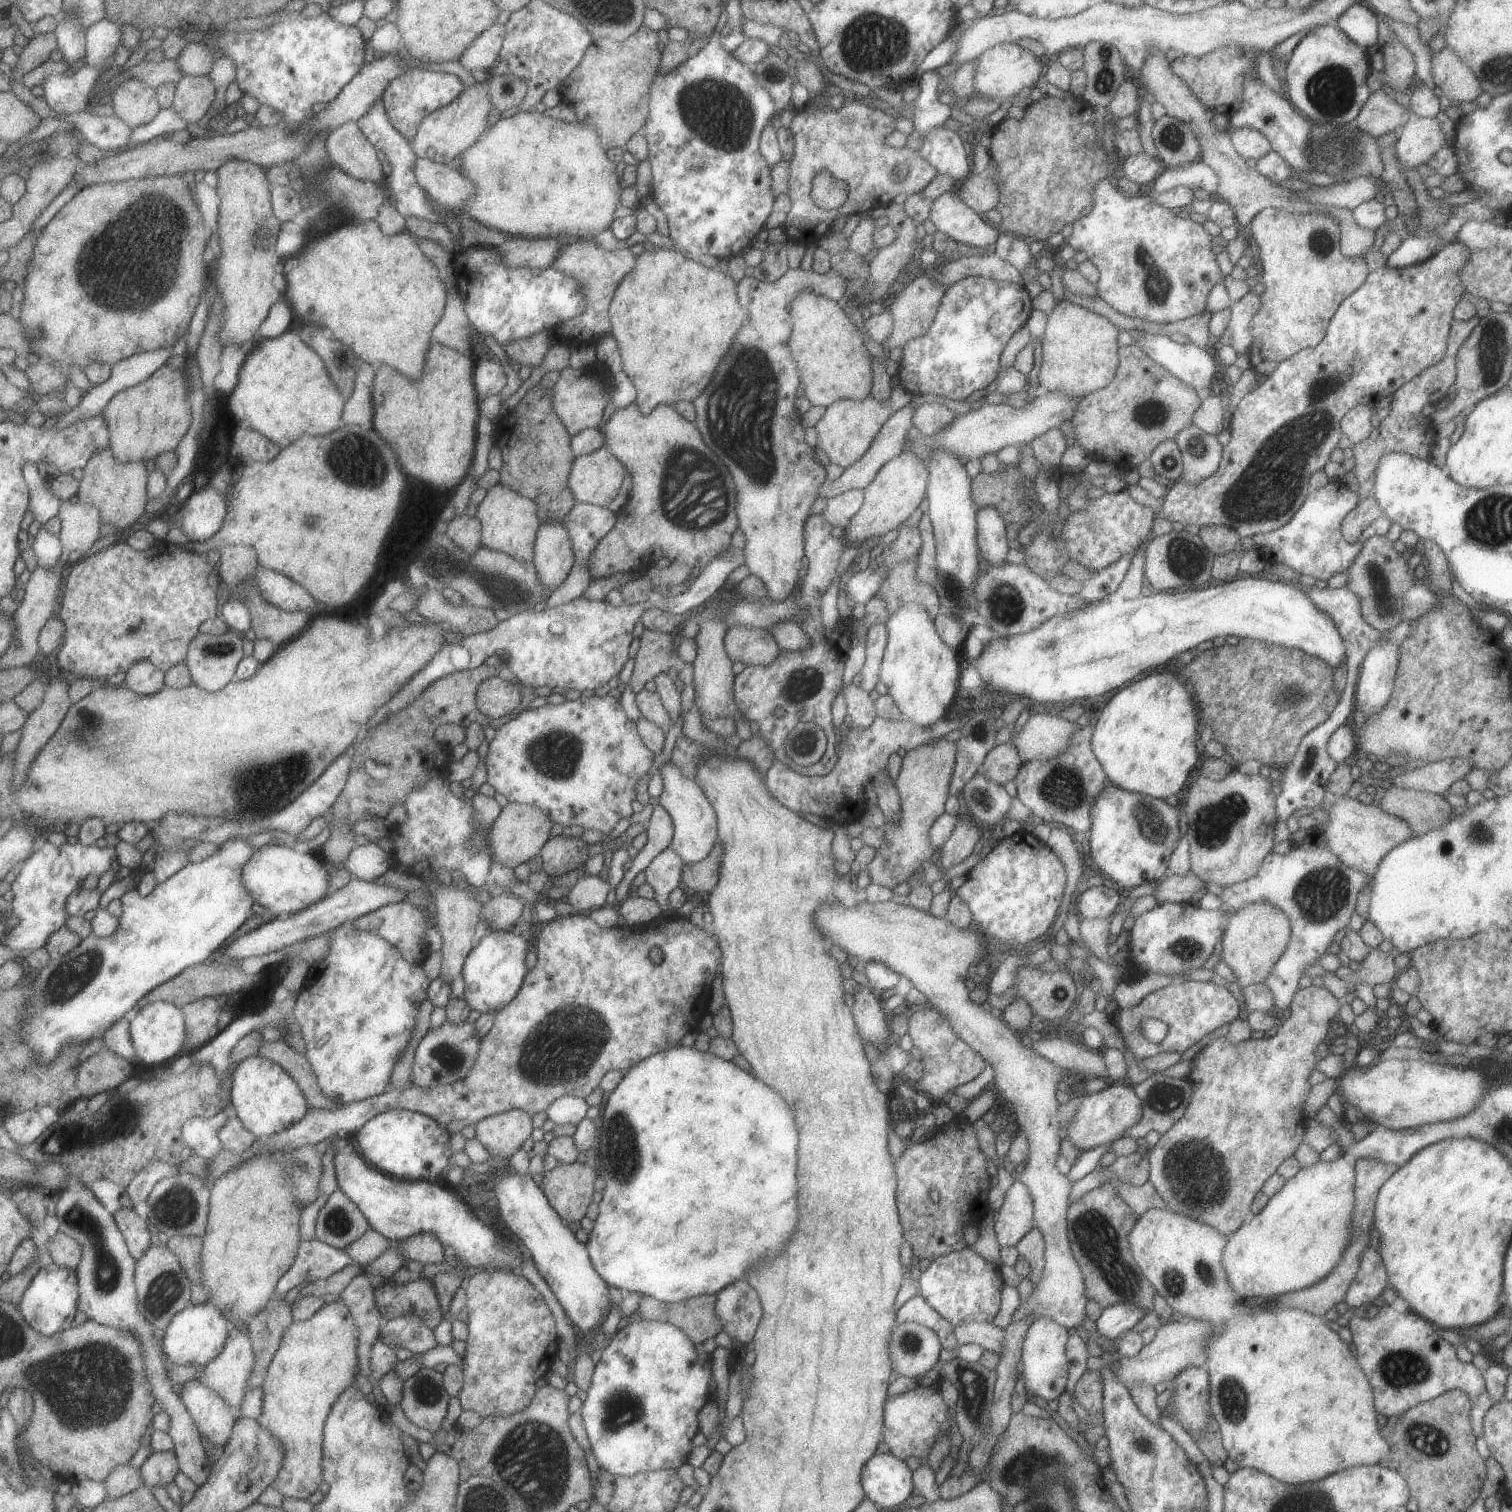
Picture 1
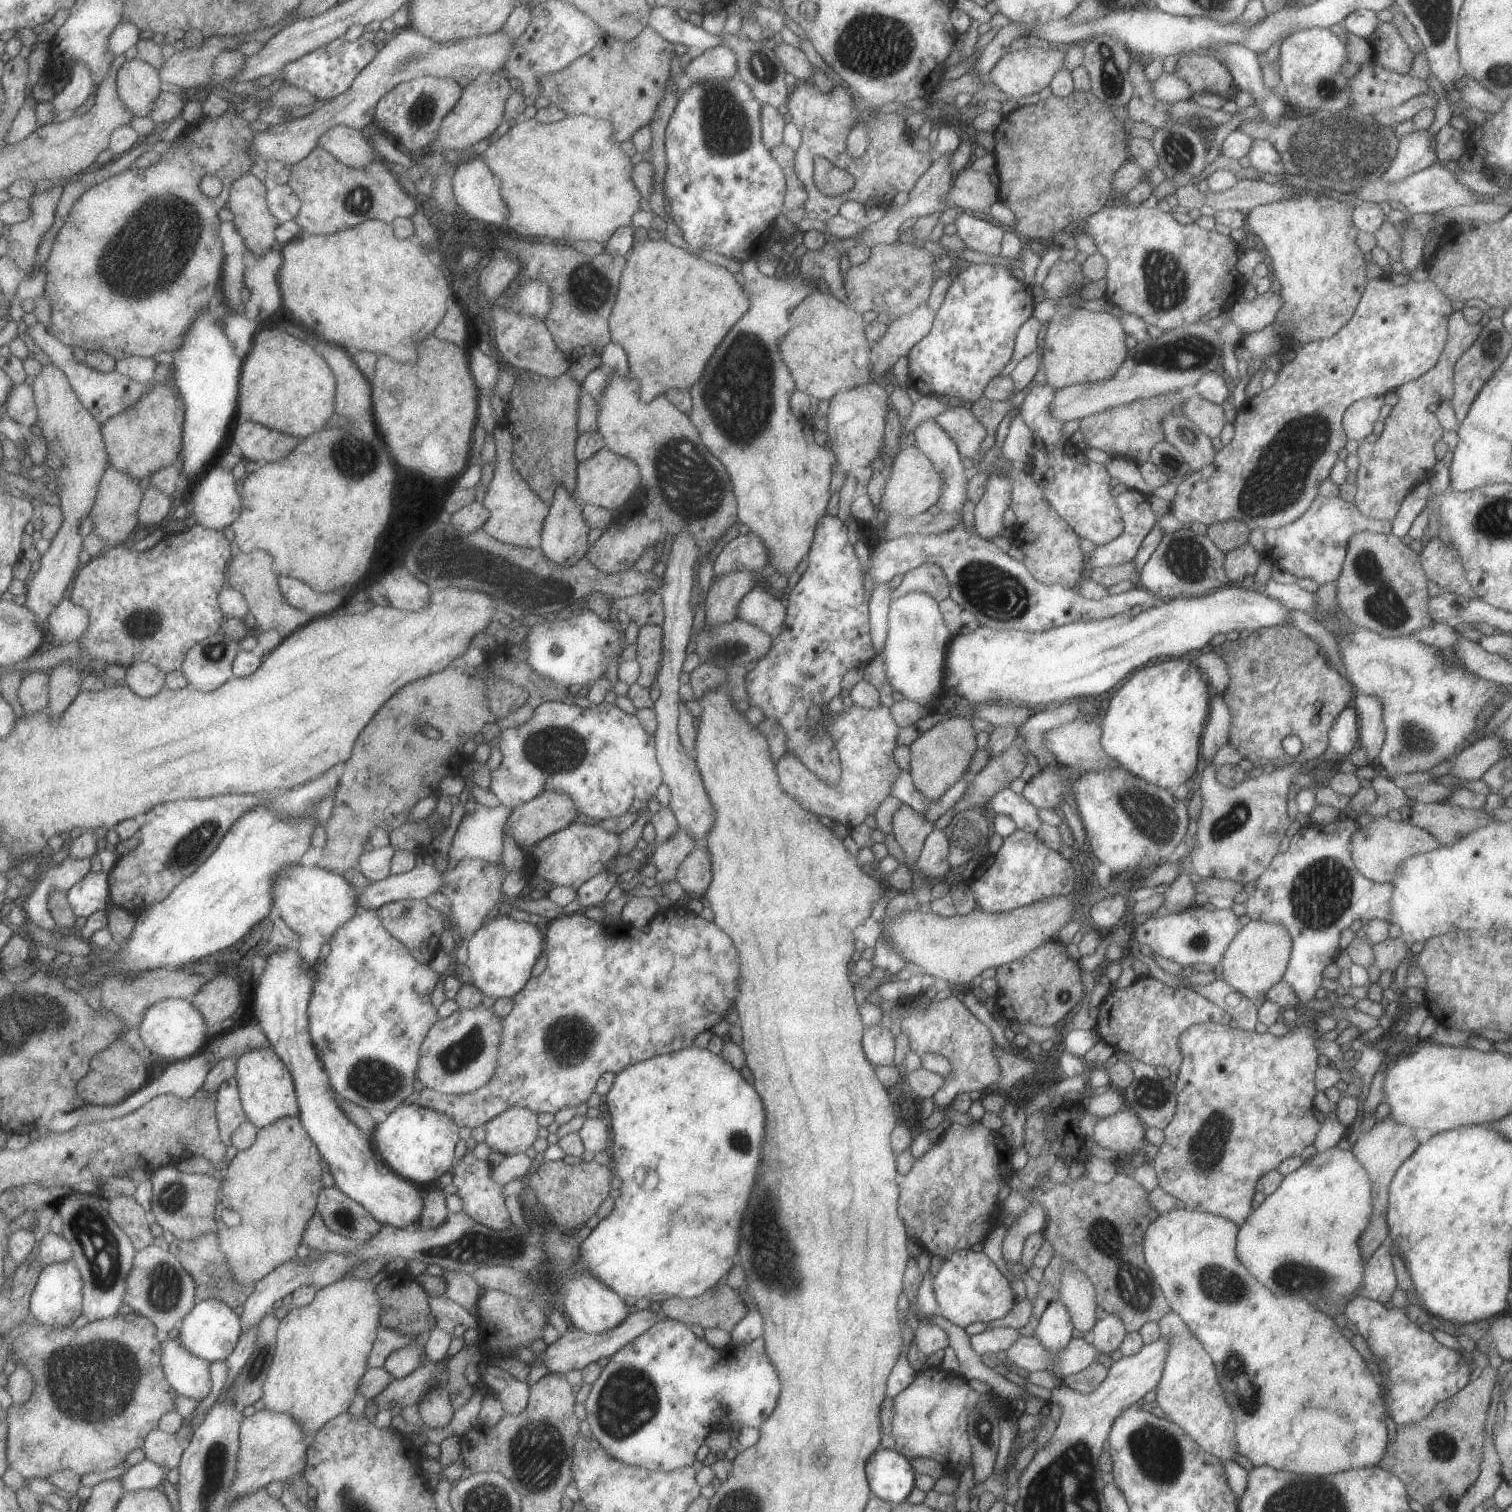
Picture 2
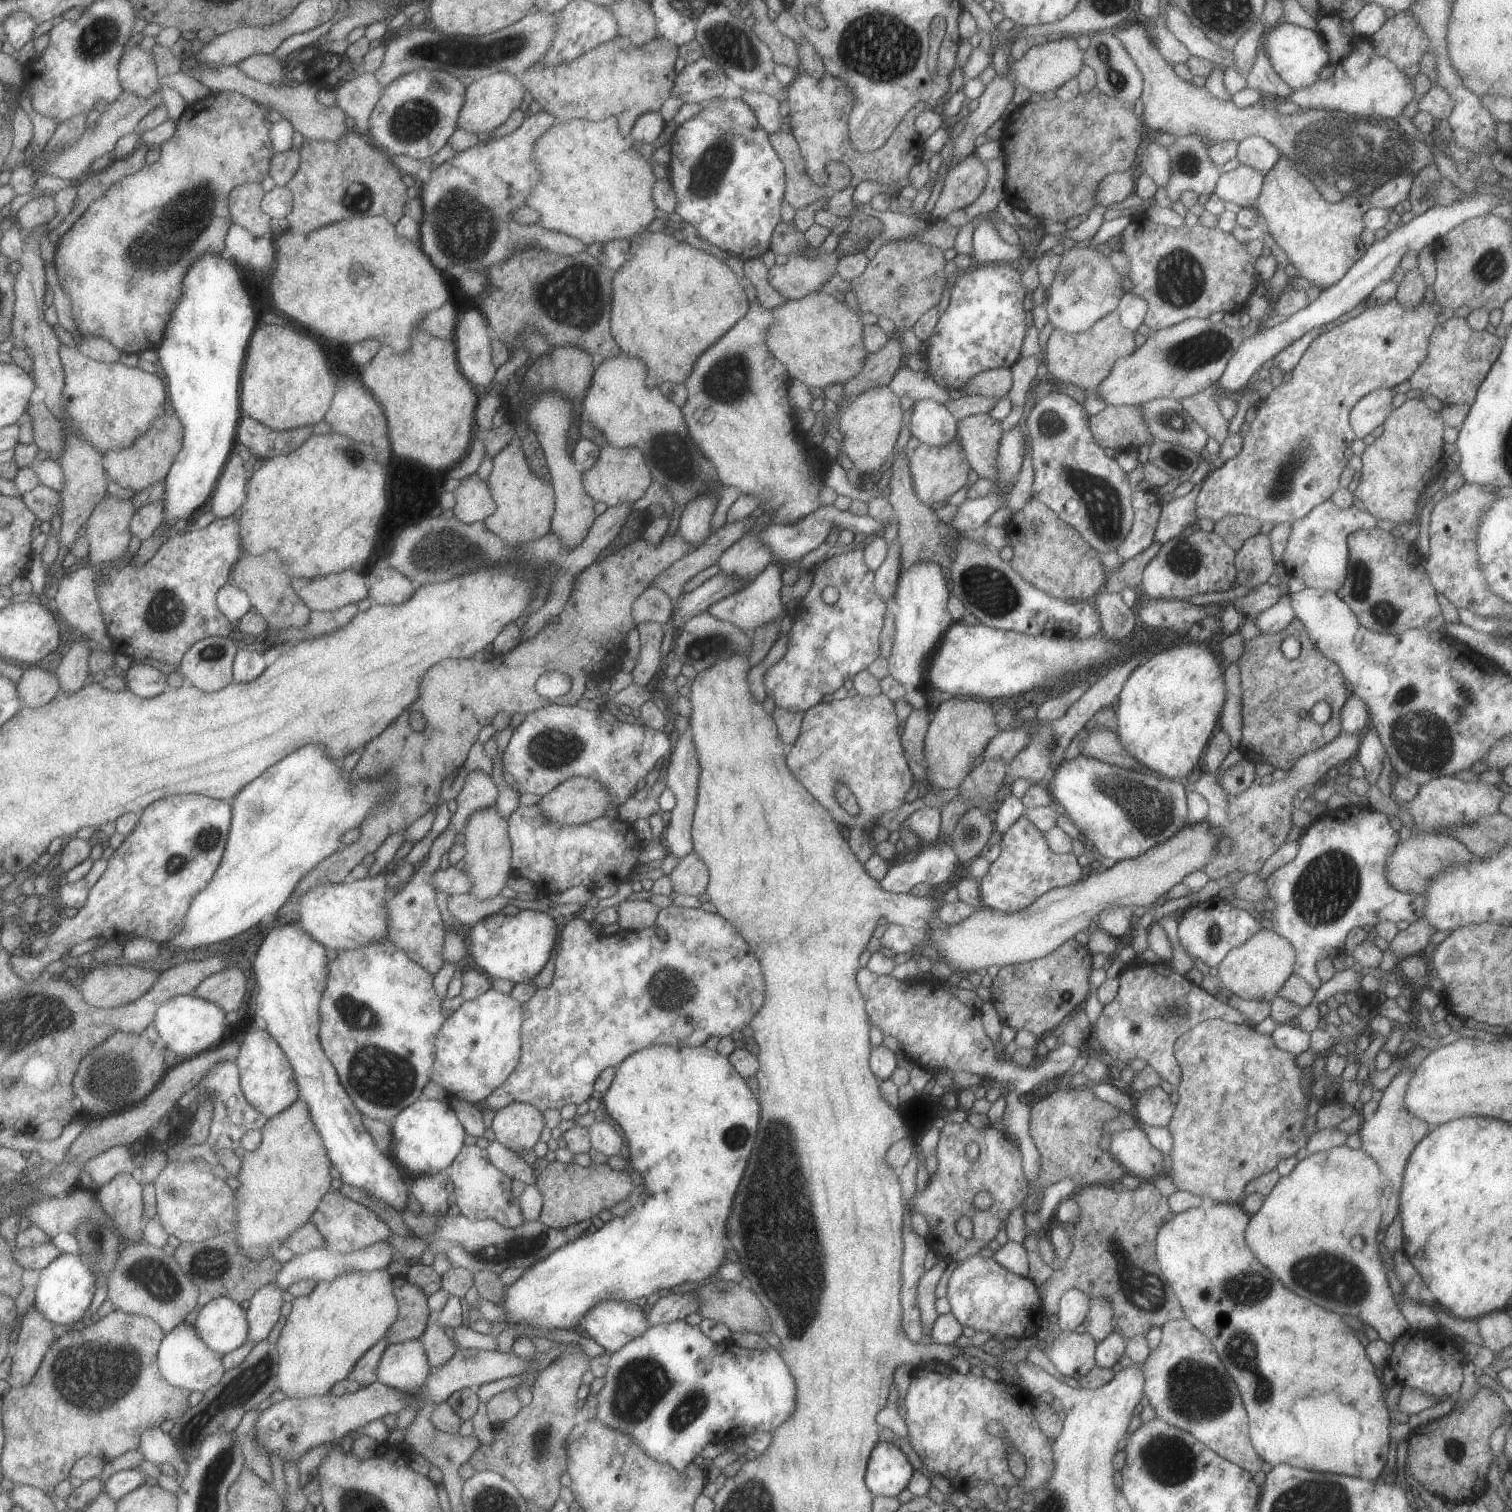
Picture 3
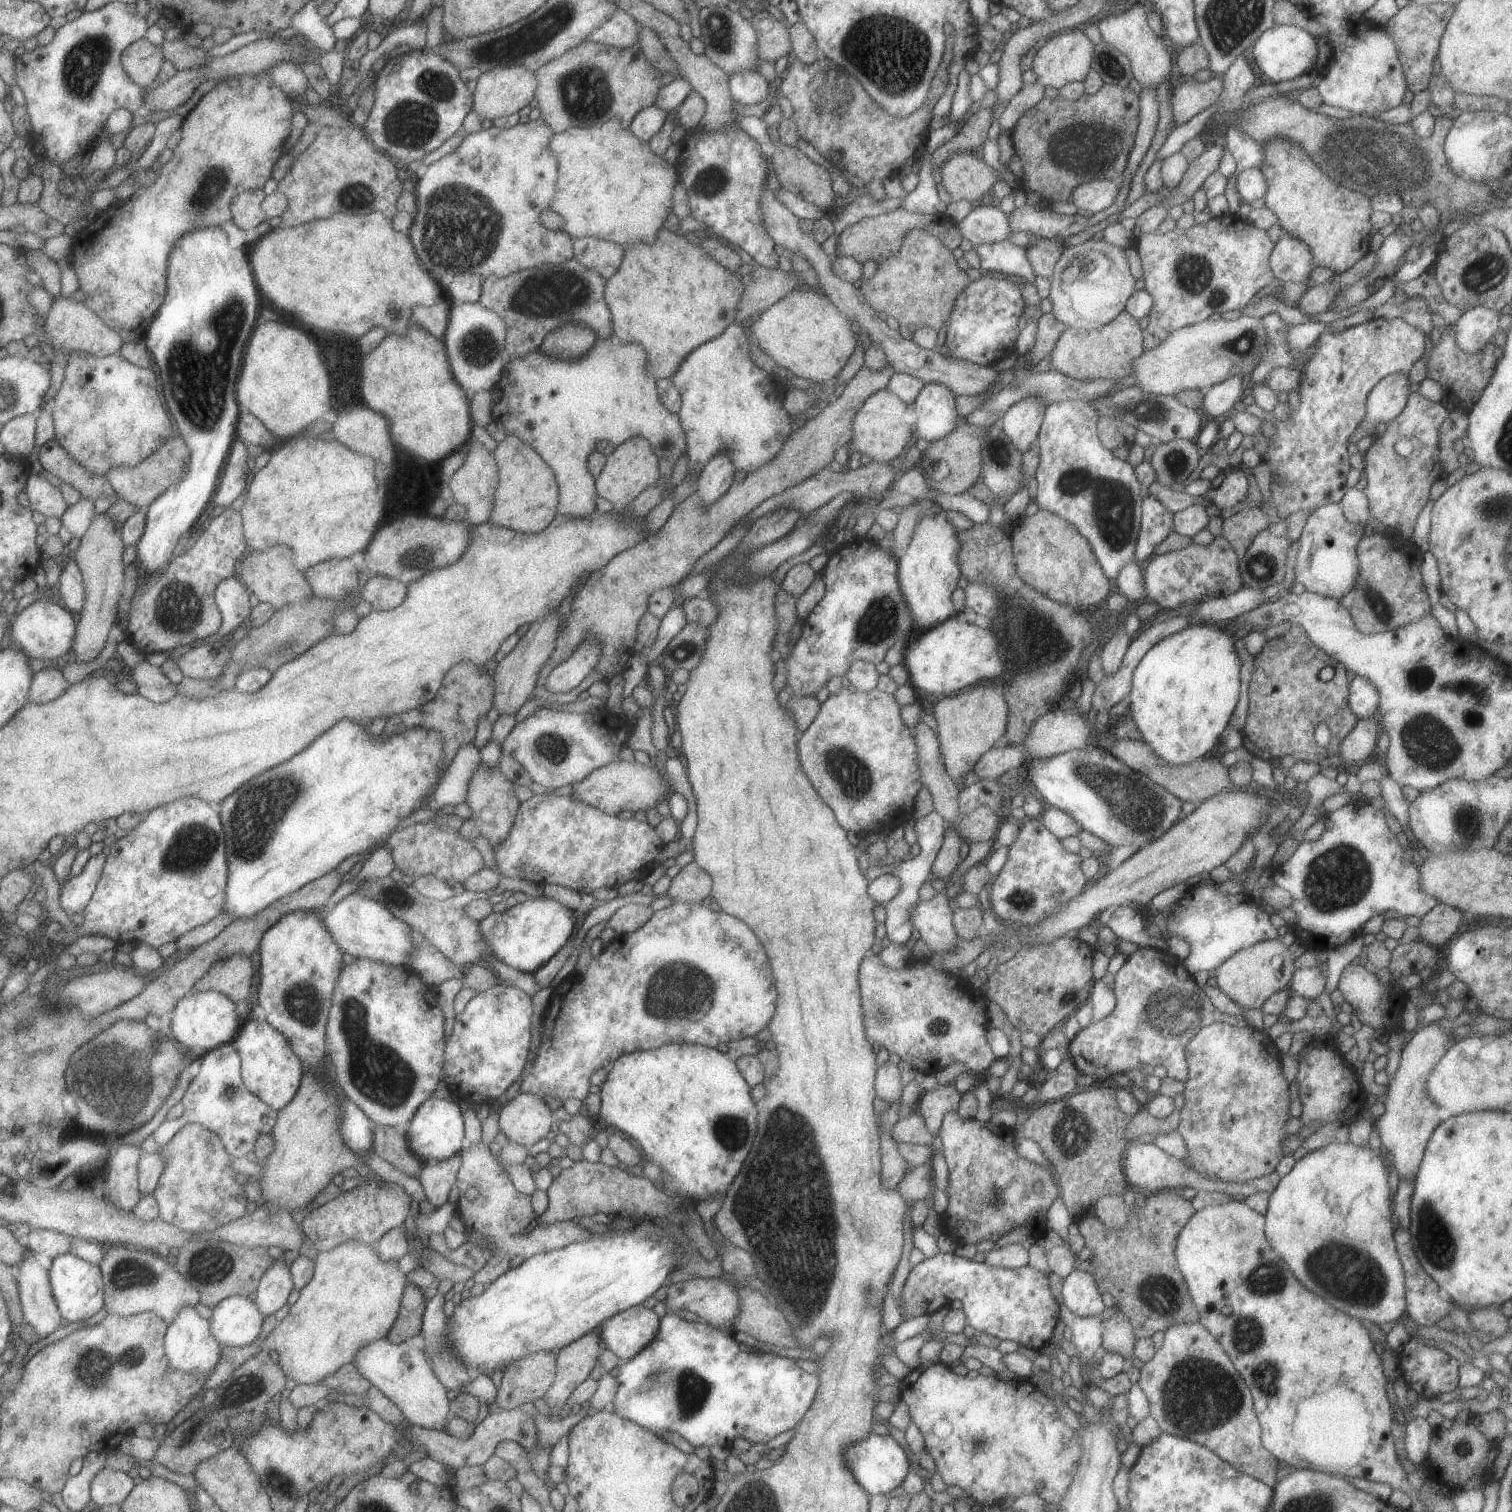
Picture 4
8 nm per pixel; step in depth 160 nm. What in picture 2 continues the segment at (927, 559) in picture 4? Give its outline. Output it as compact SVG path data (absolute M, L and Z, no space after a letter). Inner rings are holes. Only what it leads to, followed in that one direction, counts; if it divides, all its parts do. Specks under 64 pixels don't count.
M909 592L900 598L893 599L888 611L888 630L884 643L884 650L881 654L885 670L885 678L893 691L899 692L909 702L919 704L926 710L927 704L933 702L941 692L941 680L946 676L945 658L947 648L952 639L951 632L945 626L937 602L931 600L923 592Z

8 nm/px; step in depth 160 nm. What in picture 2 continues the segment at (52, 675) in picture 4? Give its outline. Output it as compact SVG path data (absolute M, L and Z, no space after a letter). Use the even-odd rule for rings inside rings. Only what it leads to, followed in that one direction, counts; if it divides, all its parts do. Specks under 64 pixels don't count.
M45 671L24 674L18 689L18 699L25 714L47 709L50 700L50 674Z

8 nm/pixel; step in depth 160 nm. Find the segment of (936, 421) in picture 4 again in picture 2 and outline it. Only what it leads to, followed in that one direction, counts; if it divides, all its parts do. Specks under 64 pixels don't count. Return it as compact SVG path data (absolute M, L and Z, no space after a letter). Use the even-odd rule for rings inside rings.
M923 420L923 422L917 424L912 430L915 437L916 448L924 455L927 456L927 460L931 462L935 472L939 474L939 478L943 478L943 486L941 486L941 494L935 502L940 512L945 514L955 514L957 518L961 518L963 503L968 499L967 497L967 480L965 479L965 470L962 464L962 457L955 446L955 442L947 435L947 432L943 432L939 426L935 426L935 420Z

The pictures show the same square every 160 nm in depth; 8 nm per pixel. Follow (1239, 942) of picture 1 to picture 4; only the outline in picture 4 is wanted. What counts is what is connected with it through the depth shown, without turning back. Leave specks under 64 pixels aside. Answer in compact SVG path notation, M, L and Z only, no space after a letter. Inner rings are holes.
M1280 938L1261 940L1253 946L1231 954L1225 962L1217 966L1216 987L1240 1008L1258 1009L1275 992L1286 989L1294 972L1294 958Z

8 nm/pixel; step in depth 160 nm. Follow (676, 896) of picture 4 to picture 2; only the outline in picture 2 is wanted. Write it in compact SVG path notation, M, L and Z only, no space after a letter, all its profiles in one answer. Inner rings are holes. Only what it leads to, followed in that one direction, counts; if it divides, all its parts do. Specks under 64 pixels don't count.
M706 847L693 850L677 868L675 881L692 897L702 897L711 882L711 858Z

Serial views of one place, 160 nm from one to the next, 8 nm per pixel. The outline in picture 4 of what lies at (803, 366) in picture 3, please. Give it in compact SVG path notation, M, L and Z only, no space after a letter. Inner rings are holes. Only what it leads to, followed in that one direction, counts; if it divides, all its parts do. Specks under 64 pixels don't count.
M789 291L749 322L755 343L781 369L814 383L831 382L845 366L856 345L851 323L823 294Z

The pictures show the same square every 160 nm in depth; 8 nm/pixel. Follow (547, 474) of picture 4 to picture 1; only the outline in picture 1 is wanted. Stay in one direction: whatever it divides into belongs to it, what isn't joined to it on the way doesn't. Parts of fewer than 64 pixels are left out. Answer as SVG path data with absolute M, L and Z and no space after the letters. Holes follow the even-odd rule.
M497 483L488 489L487 494L475 510L480 526L480 545L487 550L495 550L499 554L507 554L519 562L531 562L533 544L540 522L536 514L535 504L519 496L511 487Z

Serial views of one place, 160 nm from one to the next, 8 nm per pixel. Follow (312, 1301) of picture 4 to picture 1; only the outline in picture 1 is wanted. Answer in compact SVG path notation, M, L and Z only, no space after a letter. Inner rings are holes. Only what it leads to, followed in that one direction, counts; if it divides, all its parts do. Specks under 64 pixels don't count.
M338 1297L328 1299L309 1320L293 1322L283 1336L266 1382L263 1415L257 1422L283 1442L286 1461L271 1484L284 1497L308 1499L323 1482L324 1429L339 1394L356 1382L358 1371L356 1328Z

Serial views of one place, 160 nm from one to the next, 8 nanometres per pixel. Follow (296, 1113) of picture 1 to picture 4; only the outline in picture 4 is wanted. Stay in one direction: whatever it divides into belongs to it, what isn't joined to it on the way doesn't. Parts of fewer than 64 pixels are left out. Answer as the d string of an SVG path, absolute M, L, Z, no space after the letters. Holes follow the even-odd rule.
M247 1017L233 1044L242 1056L243 1082L257 1098L261 1098L277 1111L294 1101L302 1086L306 1070L303 1060L295 1054L294 1048L283 1032L279 1032L267 1020L257 1022Z

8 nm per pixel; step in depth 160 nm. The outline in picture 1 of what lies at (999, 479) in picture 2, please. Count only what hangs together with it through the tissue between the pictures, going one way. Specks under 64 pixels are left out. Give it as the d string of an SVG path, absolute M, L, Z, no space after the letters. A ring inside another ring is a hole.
M993 506L977 509L976 538L977 549L982 562L989 566L1003 566L1007 562L1007 536L1005 523Z

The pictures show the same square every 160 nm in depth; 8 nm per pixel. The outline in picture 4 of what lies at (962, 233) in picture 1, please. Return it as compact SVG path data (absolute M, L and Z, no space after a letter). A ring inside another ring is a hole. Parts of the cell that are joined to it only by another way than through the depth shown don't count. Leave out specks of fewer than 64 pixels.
M1009 241L985 243L973 248L980 258L979 270L984 274L997 274L1033 285L1036 274L1025 258L1025 251Z

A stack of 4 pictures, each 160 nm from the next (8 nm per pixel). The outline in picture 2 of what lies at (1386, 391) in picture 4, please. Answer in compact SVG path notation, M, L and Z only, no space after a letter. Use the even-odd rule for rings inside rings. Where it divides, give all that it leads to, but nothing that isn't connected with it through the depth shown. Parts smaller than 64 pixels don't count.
M1384 396L1366 397L1351 404L1343 414L1341 426L1348 440L1361 441L1372 432L1374 423L1379 419L1379 411L1384 404Z

